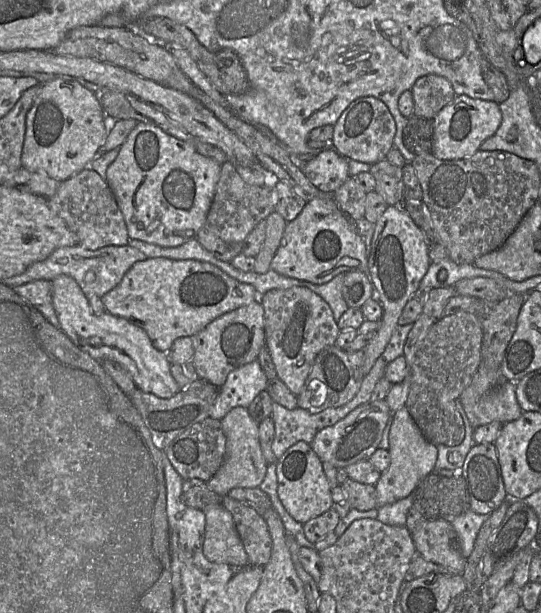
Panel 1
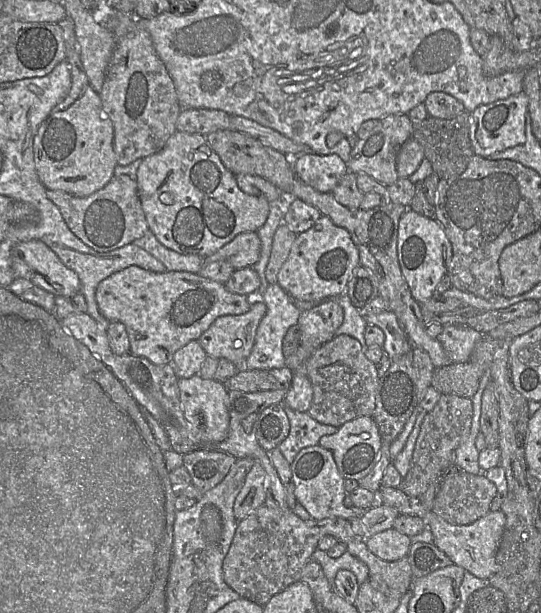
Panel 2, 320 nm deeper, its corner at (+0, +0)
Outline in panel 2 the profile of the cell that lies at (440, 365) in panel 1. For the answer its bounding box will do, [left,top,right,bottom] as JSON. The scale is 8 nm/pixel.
[400,394,472,499]

